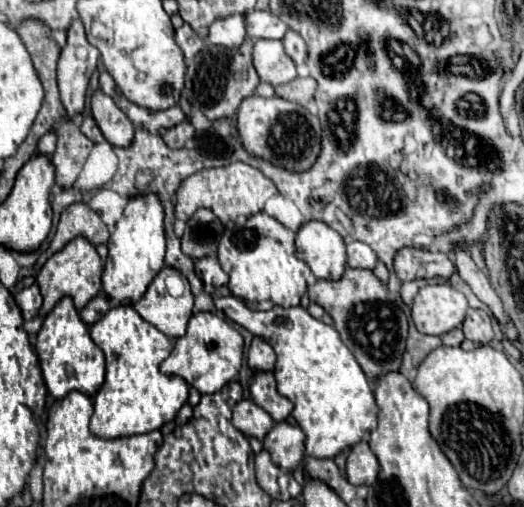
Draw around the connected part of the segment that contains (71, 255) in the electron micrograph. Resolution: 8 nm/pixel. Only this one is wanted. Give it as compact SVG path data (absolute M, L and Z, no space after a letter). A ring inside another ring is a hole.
M75 237L71 243L67 243L67 247L63 247L53 257L49 257L47 263L41 267L41 271L37 273L37 283L43 295L43 305L39 309L39 315L45 317L61 297L71 297L75 309L81 311L93 297L99 295L101 273L103 273L103 263L95 251L95 245L91 245L83 237Z

